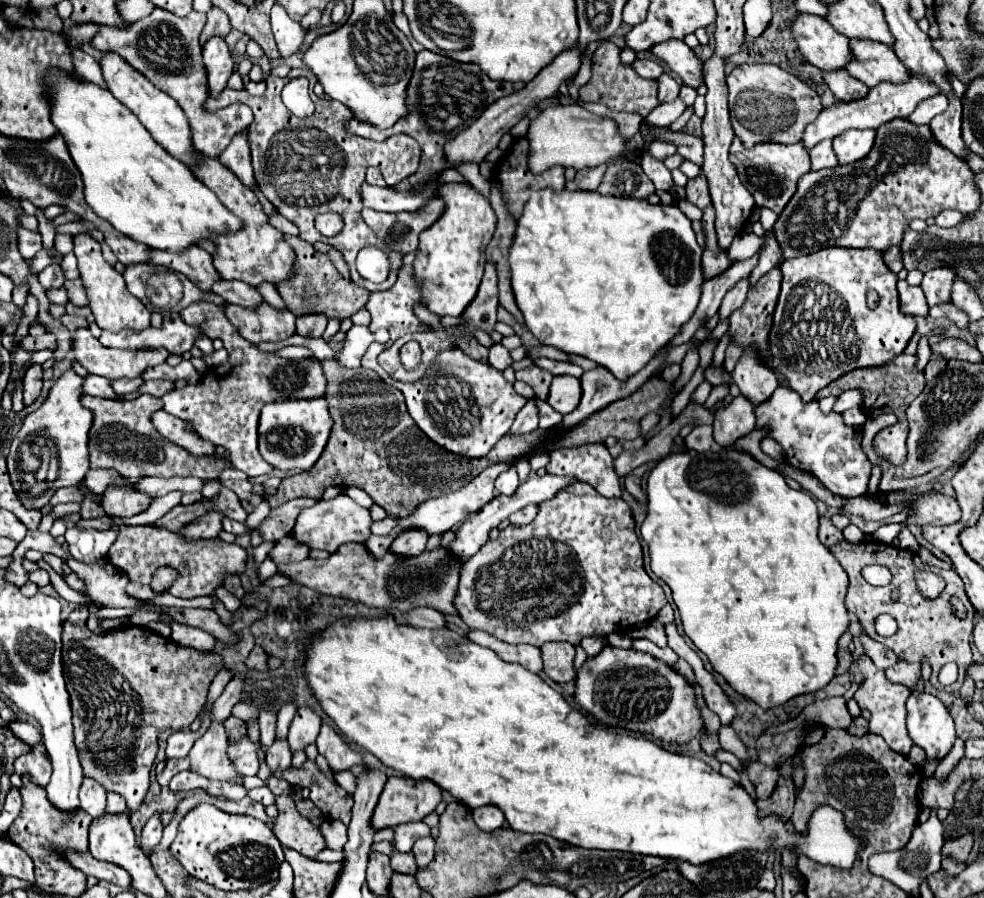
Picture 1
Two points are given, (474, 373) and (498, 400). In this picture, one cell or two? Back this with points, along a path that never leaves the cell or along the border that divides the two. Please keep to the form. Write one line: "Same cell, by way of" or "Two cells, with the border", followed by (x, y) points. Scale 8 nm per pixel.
Same cell, by way of (492, 397), (500, 393)

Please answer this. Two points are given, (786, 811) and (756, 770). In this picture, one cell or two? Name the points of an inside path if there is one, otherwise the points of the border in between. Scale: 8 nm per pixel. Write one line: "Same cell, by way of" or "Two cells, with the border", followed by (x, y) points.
Two cells, with the border (758, 800), (768, 799), (772, 795), (772, 792), (774, 791), (777, 781), (779, 780), (779, 777), (781, 775)

